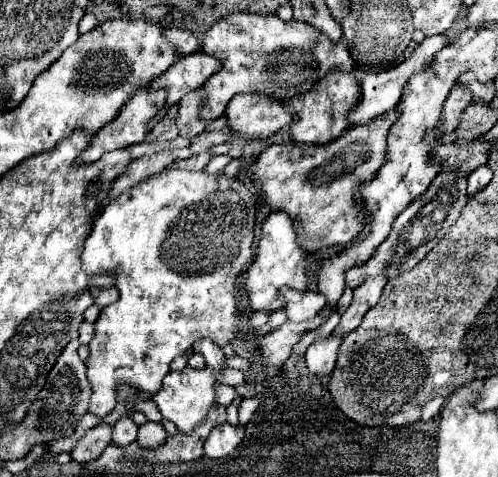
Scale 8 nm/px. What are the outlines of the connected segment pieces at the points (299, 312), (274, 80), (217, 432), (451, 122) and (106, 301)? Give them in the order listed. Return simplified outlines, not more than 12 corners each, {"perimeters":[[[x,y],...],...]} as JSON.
{"perimeters":[[[287,290],[283,308],[293,322],[313,318],[325,302],[319,292]],[[233,12],[201,48],[221,62],[199,120],[235,94],[285,104],[331,70],[343,42],[275,14]],[[221,424],[205,440],[207,458],[229,456],[245,438],[245,426]],[[457,84],[443,102],[439,126],[457,128],[459,114],[469,106],[471,92]],[[115,286],[91,288],[91,296],[99,308],[119,298]]]}

